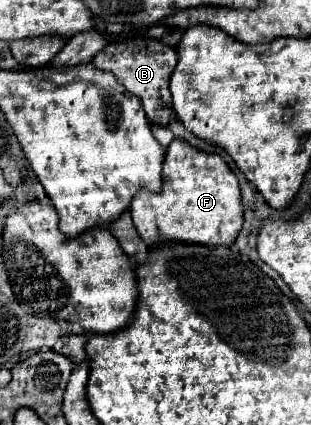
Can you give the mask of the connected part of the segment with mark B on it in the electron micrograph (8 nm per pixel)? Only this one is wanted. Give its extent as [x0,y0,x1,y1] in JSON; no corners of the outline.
[92,43,176,125]

